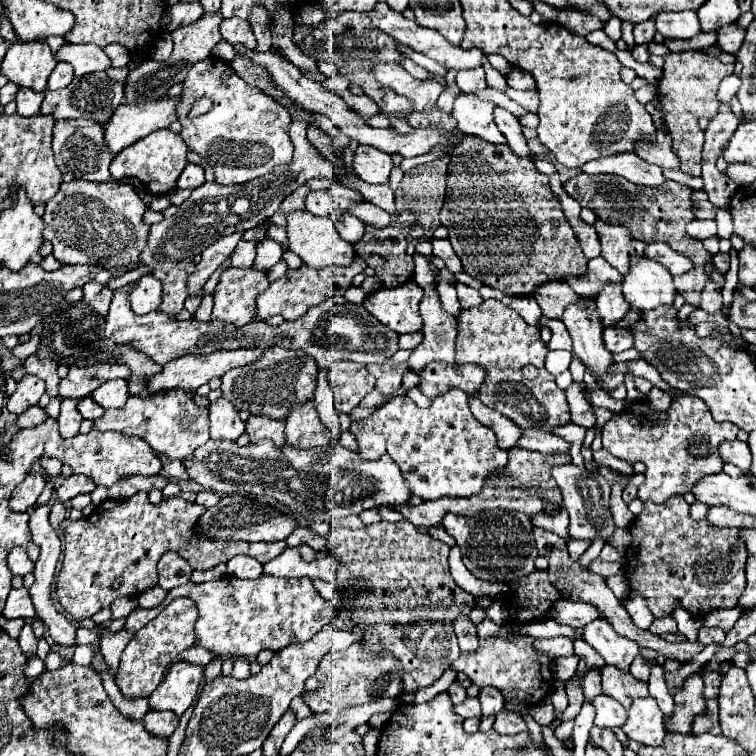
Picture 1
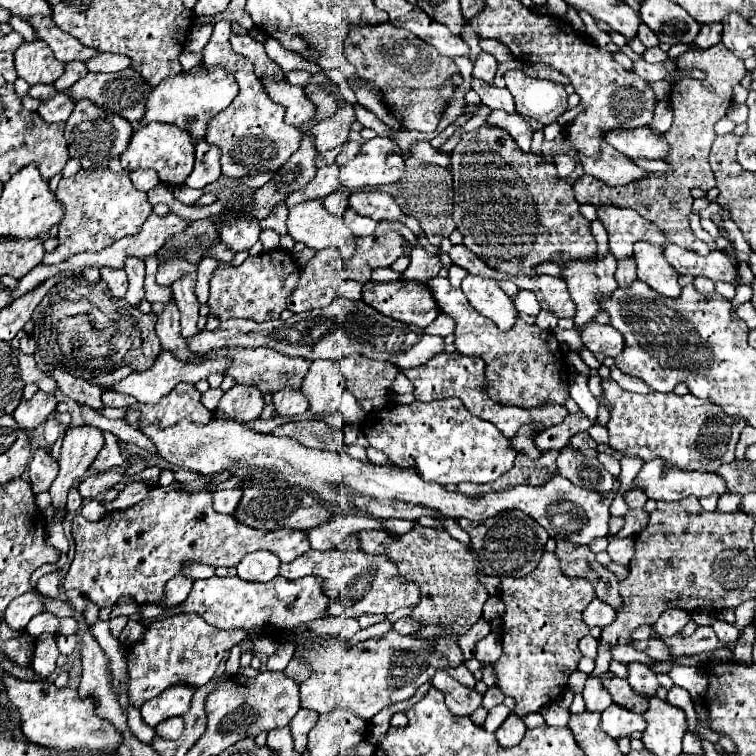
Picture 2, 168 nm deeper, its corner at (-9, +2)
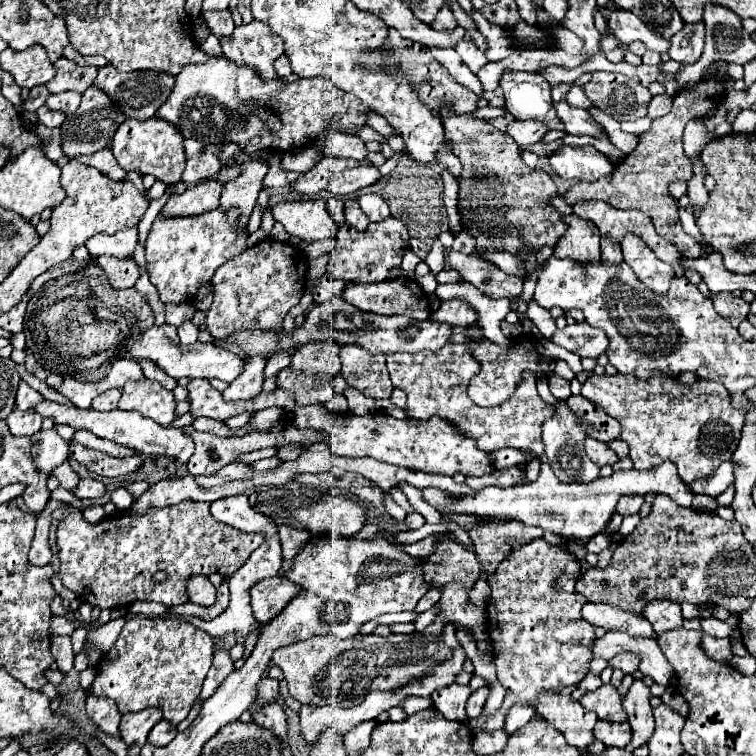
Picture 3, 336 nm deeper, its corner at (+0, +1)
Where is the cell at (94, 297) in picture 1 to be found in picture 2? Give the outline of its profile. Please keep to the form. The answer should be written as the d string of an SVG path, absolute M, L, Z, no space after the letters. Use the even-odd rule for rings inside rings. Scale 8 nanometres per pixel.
M102 268L100 276L108 284L108 288L110 288L110 292L112 292L114 298L124 298L124 294L128 290L128 280L126 280L126 272L124 270Z

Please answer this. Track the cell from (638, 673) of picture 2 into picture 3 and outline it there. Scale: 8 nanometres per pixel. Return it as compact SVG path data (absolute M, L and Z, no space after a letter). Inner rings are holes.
M633 681L629 693L623 701L623 709L627 713L627 723L631 725L631 731L633 731L633 739L627 747L629 751L645 745L649 741L649 737L653 735L655 721L653 721L649 699L651 699L649 687L643 681Z

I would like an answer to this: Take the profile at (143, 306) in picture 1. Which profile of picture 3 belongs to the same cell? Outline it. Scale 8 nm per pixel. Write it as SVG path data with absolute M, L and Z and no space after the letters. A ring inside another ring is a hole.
M159 325L159 327L151 327L143 333L143 337L129 349L129 357L131 359L149 359L153 361L161 371L165 371L169 377L173 379L181 379L181 377L189 377L189 379L221 379L231 383L243 369L243 359L239 359L239 355L215 345L215 343L197 343L197 345L189 345L183 347L179 343L177 337L177 329L171 325Z

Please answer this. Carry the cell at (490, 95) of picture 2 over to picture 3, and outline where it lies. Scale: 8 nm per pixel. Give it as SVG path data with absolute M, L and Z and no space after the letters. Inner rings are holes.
M429 47L433 57L467 89L471 89L473 93L477 93L479 97L483 97L483 87L479 83L479 79L475 77L475 73L469 71L469 67L461 61L461 57L457 55L455 49L441 49L441 47Z

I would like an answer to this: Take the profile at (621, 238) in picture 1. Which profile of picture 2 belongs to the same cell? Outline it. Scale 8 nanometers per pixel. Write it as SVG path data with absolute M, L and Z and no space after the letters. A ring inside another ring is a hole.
M600 206L598 220L610 236L610 252L616 260L632 258L632 246L638 240L666 246L668 240L655 224L646 222L638 212L618 206Z

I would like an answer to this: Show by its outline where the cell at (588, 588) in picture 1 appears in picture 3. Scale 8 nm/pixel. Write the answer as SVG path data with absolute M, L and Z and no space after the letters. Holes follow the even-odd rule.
M619 653L617 657L609 659L609 665L615 669L621 669L623 673L633 675L637 671L637 657L633 657L631 653Z

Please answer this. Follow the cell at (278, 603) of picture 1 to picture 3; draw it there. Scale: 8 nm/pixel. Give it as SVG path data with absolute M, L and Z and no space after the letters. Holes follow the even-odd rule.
M283 575L269 577L261 583L257 583L251 589L251 607L253 617L263 625L271 621L277 613L283 611L283 607L301 591L301 585L289 581Z

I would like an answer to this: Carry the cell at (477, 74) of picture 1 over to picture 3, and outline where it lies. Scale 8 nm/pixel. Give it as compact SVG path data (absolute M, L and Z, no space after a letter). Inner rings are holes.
M459 39L455 43L455 51L461 55L463 63L473 71L477 73L485 63L487 63L487 57L477 49L477 45L473 41L467 41L467 39Z

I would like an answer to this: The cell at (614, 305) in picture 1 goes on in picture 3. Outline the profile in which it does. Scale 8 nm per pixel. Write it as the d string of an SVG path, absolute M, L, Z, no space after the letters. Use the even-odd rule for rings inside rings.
M601 237L601 259L607 265L619 265L619 263L623 263L619 241L615 241L611 237Z

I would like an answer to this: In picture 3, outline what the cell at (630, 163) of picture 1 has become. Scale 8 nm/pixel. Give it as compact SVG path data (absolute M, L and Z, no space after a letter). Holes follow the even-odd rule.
M561 145L553 155L549 155L549 165L559 177L571 181L591 183L613 173L611 161L603 153L595 151L595 147L591 145L585 147Z

